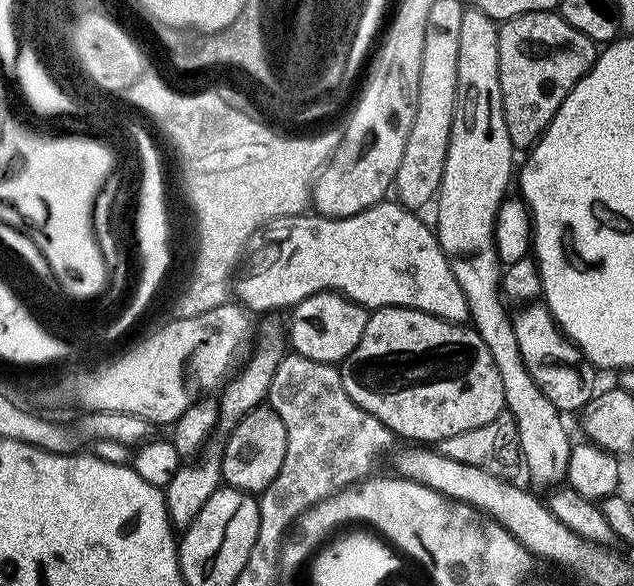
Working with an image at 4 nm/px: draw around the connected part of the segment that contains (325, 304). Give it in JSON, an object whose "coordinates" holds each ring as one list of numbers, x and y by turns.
{"coordinates":[[317,292,292,309,291,324,287,326,288,347,298,356,311,358,311,362,340,365,351,354,351,350,359,346,359,340,369,321,369,313,364,306,337,292]]}

